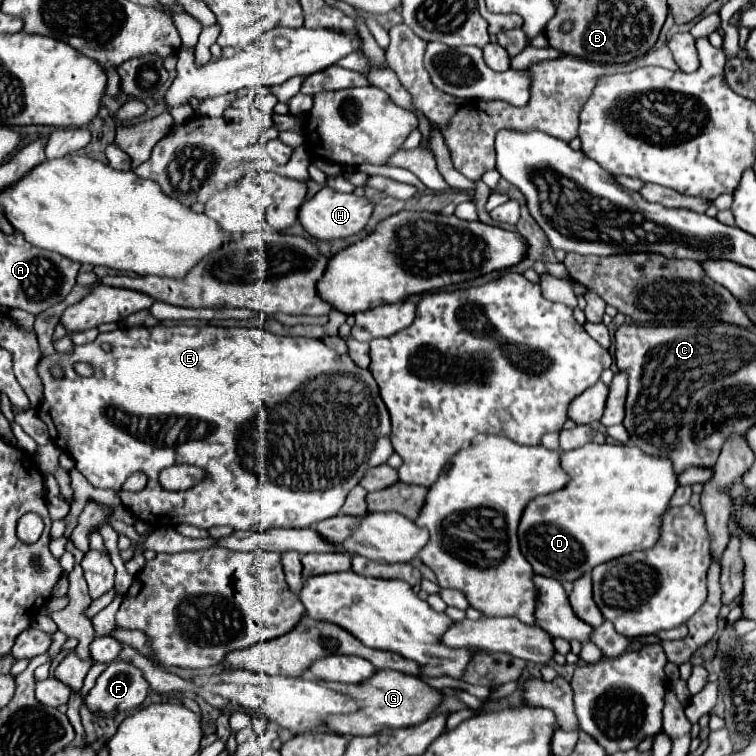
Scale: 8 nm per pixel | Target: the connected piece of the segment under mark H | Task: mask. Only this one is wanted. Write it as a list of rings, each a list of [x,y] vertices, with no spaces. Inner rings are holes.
[[[328,186],[318,190],[310,200],[300,206],[298,220],[302,228],[316,240],[338,240],[348,238],[364,230],[368,218],[372,214],[372,204],[366,198],[358,198],[354,194],[340,194]]]

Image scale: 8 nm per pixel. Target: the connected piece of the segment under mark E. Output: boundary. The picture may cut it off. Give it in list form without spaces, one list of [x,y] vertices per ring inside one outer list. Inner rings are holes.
[[[134,326],[134,328],[118,328],[114,332],[106,332],[106,334],[98,334],[98,338],[90,344],[84,344],[84,346],[74,346],[74,352],[68,356],[68,354],[52,354],[44,360],[40,360],[38,364],[38,372],[40,372],[40,378],[42,378],[42,384],[44,384],[44,402],[42,406],[38,408],[38,416],[46,422],[48,426],[48,432],[54,440],[54,444],[58,444],[64,452],[70,452],[70,456],[74,458],[76,462],[76,468],[86,476],[86,480],[94,486],[94,488],[114,488],[114,490],[120,490],[120,484],[126,482],[126,478],[132,476],[132,472],[144,472],[148,476],[148,484],[144,490],[140,492],[130,492],[130,490],[124,490],[120,492],[120,498],[122,498],[122,504],[142,522],[146,524],[154,524],[154,522],[160,522],[160,524],[172,524],[172,526],[178,526],[178,524],[192,524],[196,528],[214,528],[214,526],[230,526],[234,530],[252,530],[252,532],[262,532],[262,530],[268,530],[268,528],[312,528],[316,526],[316,522],[322,522],[326,518],[332,518],[336,514],[340,514],[340,508],[348,496],[348,492],[360,482],[360,476],[364,476],[370,468],[374,466],[380,466],[384,464],[392,454],[394,454],[394,448],[392,448],[392,442],[390,442],[390,416],[388,416],[388,410],[380,398],[380,390],[376,386],[376,380],[372,378],[372,372],[368,368],[358,368],[352,358],[348,354],[336,354],[334,350],[330,350],[328,346],[324,346],[320,340],[314,340],[314,338],[292,338],[292,336],[276,336],[268,330],[262,330],[262,328],[218,328],[218,326]],[[102,344],[110,344],[112,350],[110,352],[104,352],[102,350]],[[74,362],[90,362],[94,366],[94,374],[90,378],[82,378],[74,372],[72,364]],[[52,366],[60,366],[64,370],[64,378],[56,378],[52,374]],[[172,464],[194,464],[194,466],[202,466],[206,472],[208,472],[208,478],[202,482],[202,486],[194,486],[194,488],[188,488],[188,490],[180,490],[180,492],[170,492],[166,488],[162,488],[162,484],[158,482],[158,474],[162,468],[168,468]]]

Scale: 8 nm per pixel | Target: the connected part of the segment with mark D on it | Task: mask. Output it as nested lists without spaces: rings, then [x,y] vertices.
[[[586,444],[562,454],[562,468],[570,474],[570,482],[552,494],[544,494],[528,502],[524,508],[518,538],[524,558],[536,574],[574,582],[582,574],[592,572],[600,562],[614,560],[634,550],[648,550],[660,540],[662,516],[670,508],[670,496],[678,488],[676,472],[668,458],[642,454],[638,446],[624,444]]]

